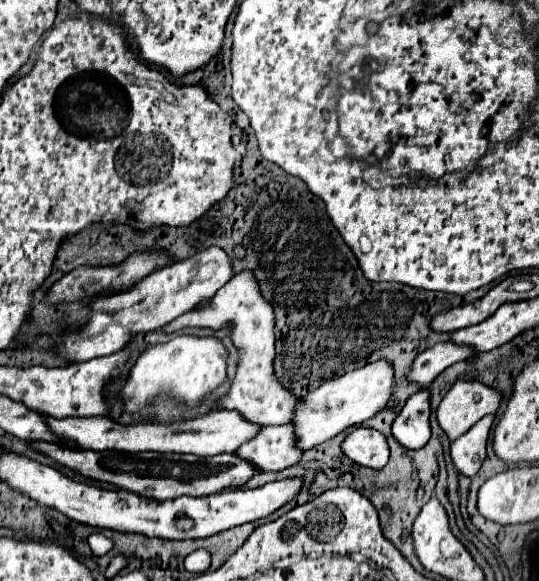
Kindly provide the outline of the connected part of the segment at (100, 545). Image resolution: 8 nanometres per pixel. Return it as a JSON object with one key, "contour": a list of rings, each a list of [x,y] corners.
{"contour":[[[91,535],[89,537],[89,547],[91,547],[91,551],[93,551],[95,557],[101,557],[101,555],[105,555],[105,553],[111,551],[113,543],[111,543],[111,539],[107,539],[103,535]]]}

